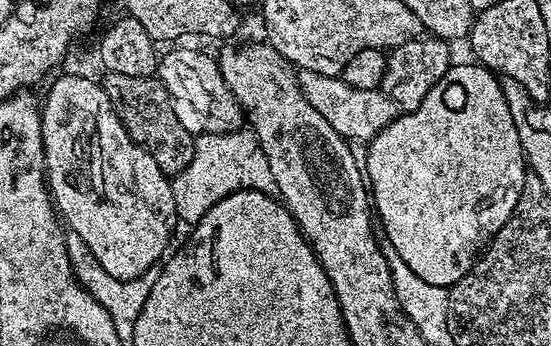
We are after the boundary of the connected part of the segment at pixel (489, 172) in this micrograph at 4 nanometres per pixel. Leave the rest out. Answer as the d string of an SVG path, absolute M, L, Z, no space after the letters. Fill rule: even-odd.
M454 63L444 80L431 86L427 98L419 102L416 110L398 115L397 119L391 121L386 128L379 130L379 134L375 134L373 140L368 141L367 148L369 148L369 153L366 154L365 160L363 156L363 172L367 177L367 188L371 193L371 204L375 209L376 219L379 221L380 231L383 236L383 231L385 231L385 236L389 239L390 246L393 247L392 255L403 258L403 262L407 262L407 266L411 266L411 270L415 270L415 274L423 278L423 282L431 282L431 286L440 288L452 288L455 282L459 282L459 278L463 278L472 270L473 263L484 253L493 235L505 227L511 218L515 202L519 199L527 177L525 151L519 142L519 130L515 130L515 118L507 106L507 98L501 89L501 80L479 63Z

